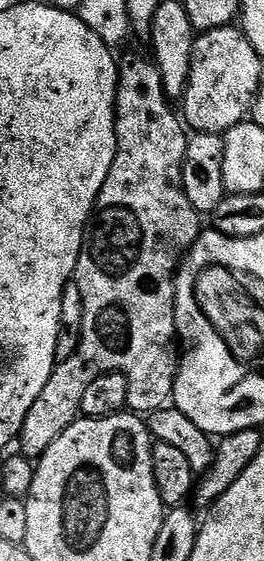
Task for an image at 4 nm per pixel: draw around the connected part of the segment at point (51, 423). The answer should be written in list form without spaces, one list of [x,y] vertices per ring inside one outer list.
[[[128,55],[125,59],[119,60],[120,69],[120,85],[116,89],[116,156],[114,157],[114,165],[110,165],[110,173],[106,177],[106,185],[102,185],[102,189],[96,198],[96,204],[92,206],[92,215],[88,219],[88,226],[84,228],[84,244],[80,250],[80,256],[76,262],[76,273],[74,282],[78,285],[78,289],[82,293],[82,305],[84,306],[84,320],[82,321],[82,337],[78,349],[74,353],[74,357],[70,357],[70,361],[65,363],[57,363],[55,371],[52,372],[50,381],[46,381],[46,389],[42,389],[42,393],[38,397],[38,401],[34,401],[34,409],[30,409],[30,413],[26,413],[26,421],[22,425],[18,436],[18,447],[23,456],[31,461],[38,461],[46,453],[46,449],[50,449],[50,445],[54,445],[54,441],[58,437],[62,437],[62,433],[71,423],[76,422],[80,415],[80,406],[82,405],[82,396],[86,393],[88,386],[93,381],[98,381],[98,377],[102,377],[111,371],[120,371],[128,377],[128,407],[136,413],[151,413],[160,411],[162,408],[169,406],[172,399],[172,386],[176,383],[176,372],[178,370],[178,359],[168,347],[160,347],[155,351],[154,348],[148,347],[148,343],[140,334],[143,331],[164,331],[175,328],[176,325],[176,277],[180,270],[180,264],[184,262],[185,255],[191,251],[196,243],[196,238],[202,234],[202,216],[200,212],[194,209],[194,205],[190,205],[190,197],[186,197],[184,186],[182,185],[182,173],[184,172],[184,158],[186,157],[186,149],[188,148],[189,132],[186,130],[185,124],[182,122],[181,116],[174,108],[173,100],[168,98],[166,89],[162,83],[162,73],[155,58],[144,55]]]

